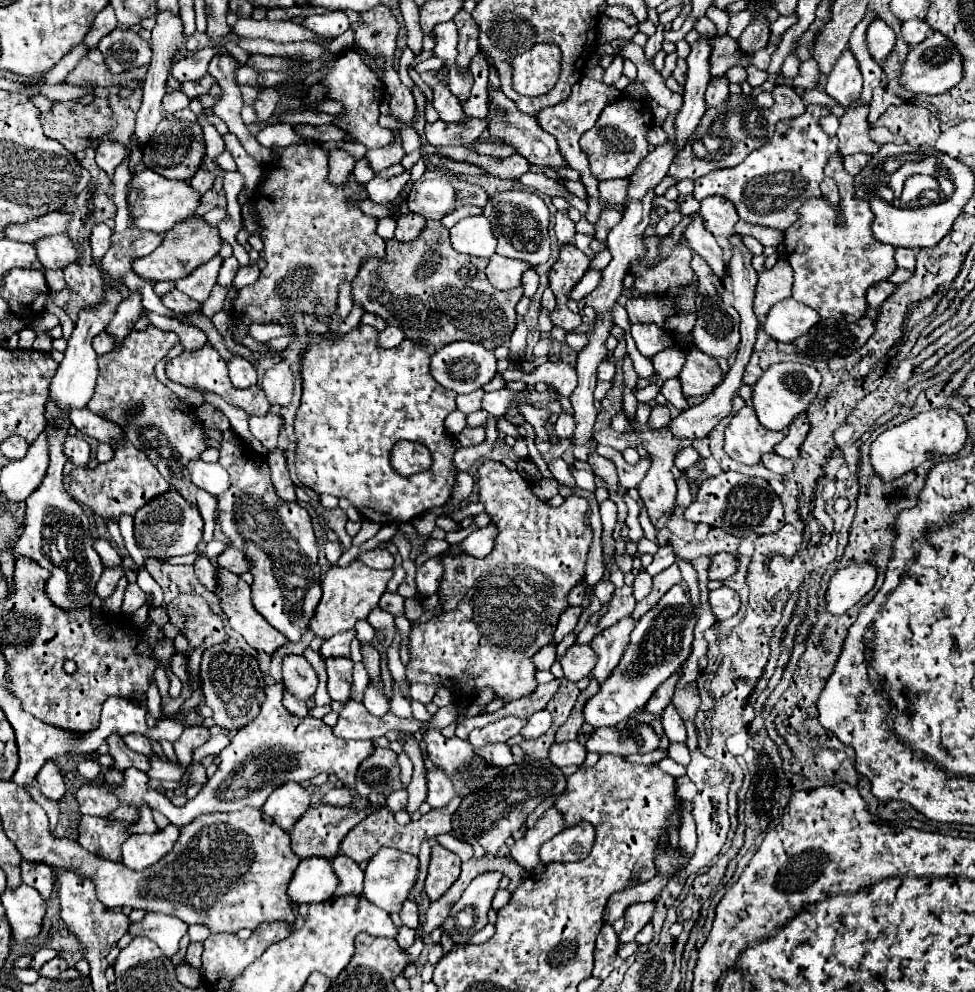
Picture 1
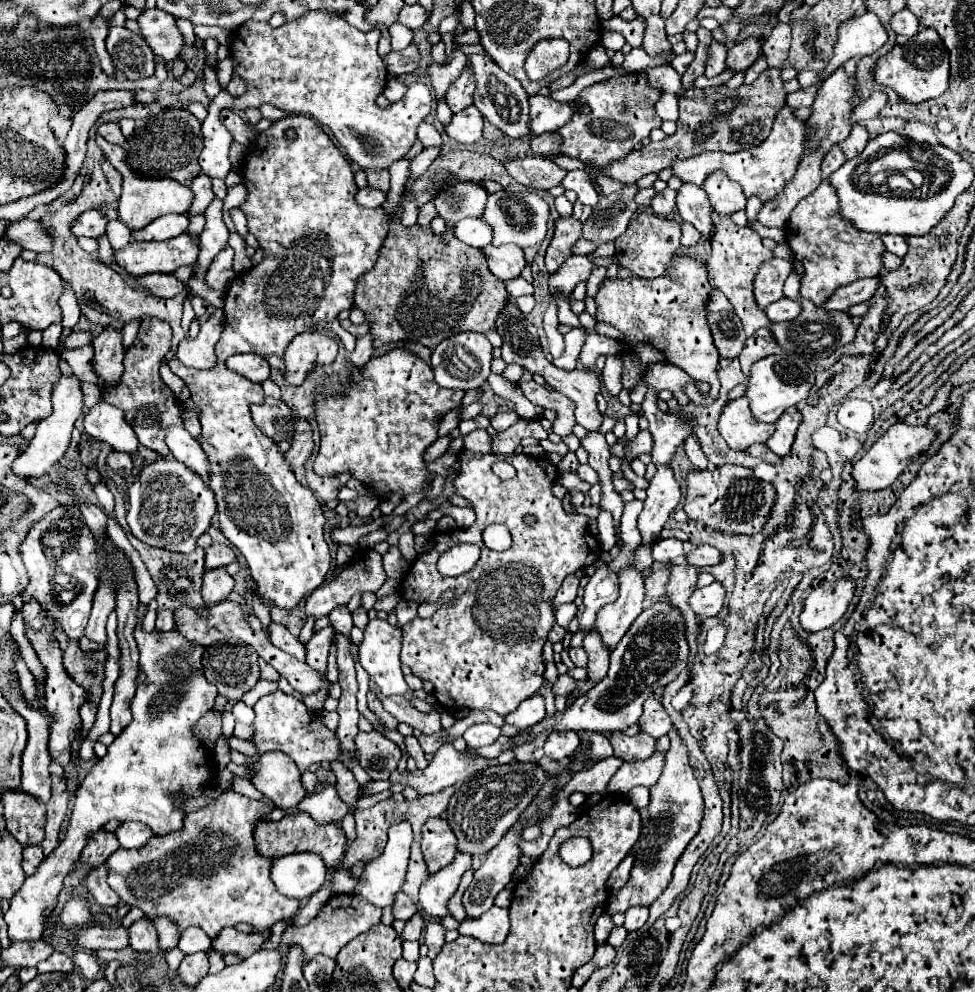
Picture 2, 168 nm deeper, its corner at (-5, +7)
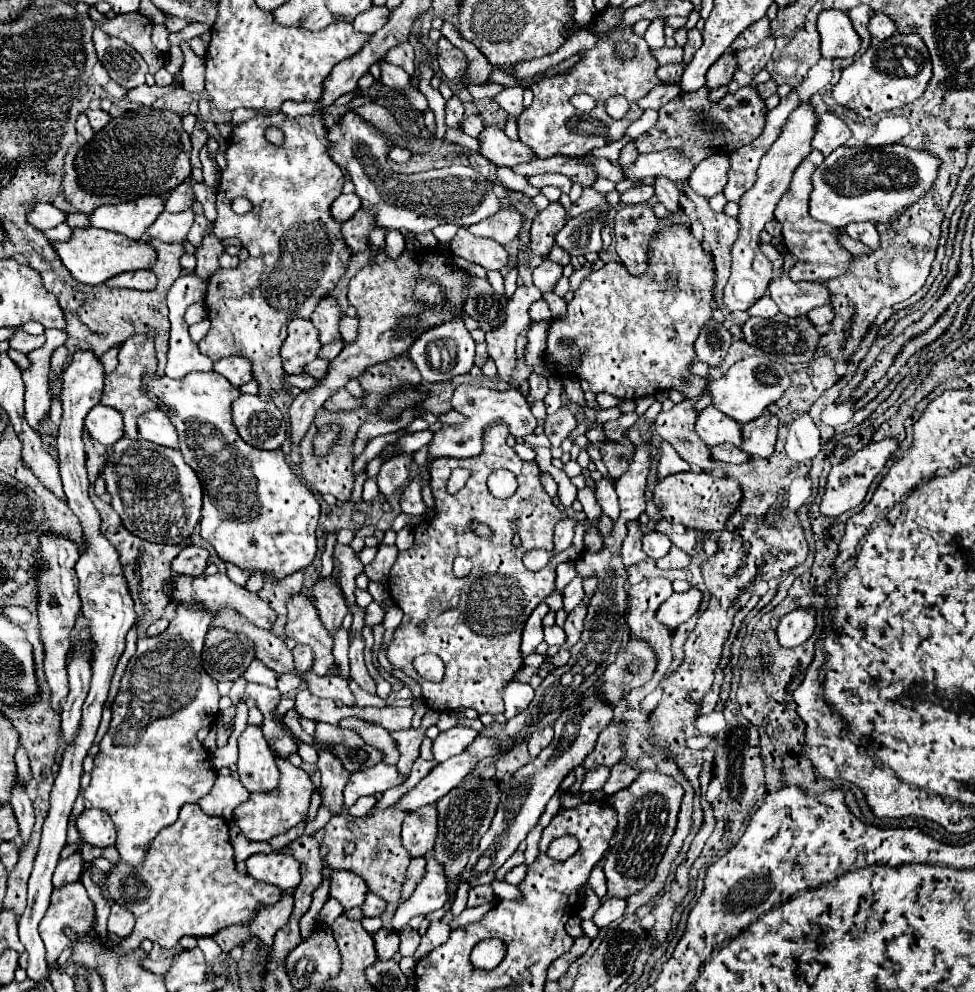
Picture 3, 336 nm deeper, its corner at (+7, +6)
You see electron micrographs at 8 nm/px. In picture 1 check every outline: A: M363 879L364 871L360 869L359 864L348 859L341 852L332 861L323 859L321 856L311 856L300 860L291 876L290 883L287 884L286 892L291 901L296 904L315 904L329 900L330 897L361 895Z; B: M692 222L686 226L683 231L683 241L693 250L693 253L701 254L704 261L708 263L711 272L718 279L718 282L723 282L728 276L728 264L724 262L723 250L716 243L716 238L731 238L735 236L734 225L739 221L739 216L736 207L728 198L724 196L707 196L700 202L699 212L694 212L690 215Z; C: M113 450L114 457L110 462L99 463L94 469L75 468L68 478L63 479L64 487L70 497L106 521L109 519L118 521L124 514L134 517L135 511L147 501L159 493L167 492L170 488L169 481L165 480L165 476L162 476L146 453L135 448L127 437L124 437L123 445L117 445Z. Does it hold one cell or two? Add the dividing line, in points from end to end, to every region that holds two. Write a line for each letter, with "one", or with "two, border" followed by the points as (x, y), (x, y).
A: two, border (331, 861), (332, 871), (337, 880), (333, 896)
B: two, border (699, 212), (705, 227), (715, 238)
C: one

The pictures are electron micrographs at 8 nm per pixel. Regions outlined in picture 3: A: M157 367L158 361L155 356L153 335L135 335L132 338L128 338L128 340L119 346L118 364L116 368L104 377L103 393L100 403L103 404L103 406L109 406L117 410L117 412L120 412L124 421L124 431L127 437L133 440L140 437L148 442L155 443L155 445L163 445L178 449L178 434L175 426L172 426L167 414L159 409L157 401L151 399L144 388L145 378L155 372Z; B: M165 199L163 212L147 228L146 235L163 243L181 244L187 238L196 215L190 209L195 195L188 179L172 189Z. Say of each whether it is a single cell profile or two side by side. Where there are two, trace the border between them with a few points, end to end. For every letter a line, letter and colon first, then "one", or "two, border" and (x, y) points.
A: two, border (158, 407), (149, 409), (137, 418), (136, 425), (139, 436)
B: two, border (164, 208), (166, 211), (172, 212), (189, 209)

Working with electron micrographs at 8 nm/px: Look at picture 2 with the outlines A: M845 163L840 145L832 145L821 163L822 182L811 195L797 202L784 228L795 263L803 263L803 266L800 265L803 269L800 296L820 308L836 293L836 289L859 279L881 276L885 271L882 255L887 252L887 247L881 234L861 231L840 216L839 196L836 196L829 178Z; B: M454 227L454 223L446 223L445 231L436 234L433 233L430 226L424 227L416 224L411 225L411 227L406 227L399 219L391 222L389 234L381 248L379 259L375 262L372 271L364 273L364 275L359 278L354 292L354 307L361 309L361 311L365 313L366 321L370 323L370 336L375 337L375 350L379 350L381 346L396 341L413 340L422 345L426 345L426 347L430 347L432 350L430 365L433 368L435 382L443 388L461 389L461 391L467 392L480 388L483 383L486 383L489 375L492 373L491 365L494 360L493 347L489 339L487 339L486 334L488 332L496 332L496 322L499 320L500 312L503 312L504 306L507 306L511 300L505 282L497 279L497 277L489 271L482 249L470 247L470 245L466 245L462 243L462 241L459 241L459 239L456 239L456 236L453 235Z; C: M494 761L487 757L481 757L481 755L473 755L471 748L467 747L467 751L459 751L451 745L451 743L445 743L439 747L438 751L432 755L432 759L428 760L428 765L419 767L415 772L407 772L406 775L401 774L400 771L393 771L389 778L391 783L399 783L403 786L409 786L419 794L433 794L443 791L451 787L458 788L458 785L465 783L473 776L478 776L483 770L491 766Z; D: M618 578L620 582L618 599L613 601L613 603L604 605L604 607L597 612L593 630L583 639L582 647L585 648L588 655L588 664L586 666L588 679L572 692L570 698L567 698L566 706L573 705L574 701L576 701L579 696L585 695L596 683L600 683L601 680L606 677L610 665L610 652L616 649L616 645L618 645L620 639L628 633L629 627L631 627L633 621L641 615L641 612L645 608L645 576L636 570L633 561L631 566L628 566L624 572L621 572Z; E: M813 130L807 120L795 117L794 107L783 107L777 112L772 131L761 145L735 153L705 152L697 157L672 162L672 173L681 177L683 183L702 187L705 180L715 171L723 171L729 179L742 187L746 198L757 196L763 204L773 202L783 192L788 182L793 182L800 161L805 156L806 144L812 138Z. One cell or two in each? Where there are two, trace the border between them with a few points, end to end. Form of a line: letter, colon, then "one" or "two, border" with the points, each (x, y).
A: one
B: two, border (485, 334), (476, 331), (459, 332), (443, 339), (432, 350)
C: one
D: two, border (593, 628), (600, 636), (602, 645), (609, 652)
E: one

